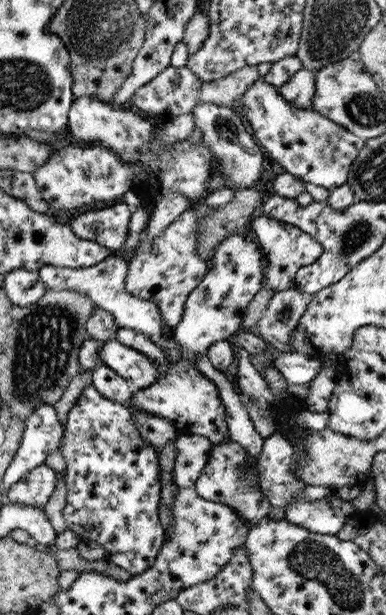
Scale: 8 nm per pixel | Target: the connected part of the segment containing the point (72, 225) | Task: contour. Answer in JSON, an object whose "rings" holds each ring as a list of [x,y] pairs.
{"rings":[[[120,202],[72,216],[67,225],[74,236],[116,251],[125,244],[132,212],[132,208]]]}

